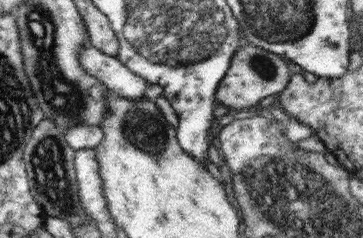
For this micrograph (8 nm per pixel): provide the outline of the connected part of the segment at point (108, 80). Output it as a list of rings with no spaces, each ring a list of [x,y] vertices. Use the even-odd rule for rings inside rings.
[[[88,45],[80,50],[82,69],[96,77],[110,93],[123,96],[126,100],[146,98],[144,90],[150,85],[146,79],[131,72],[116,57],[102,54],[98,48]]]

